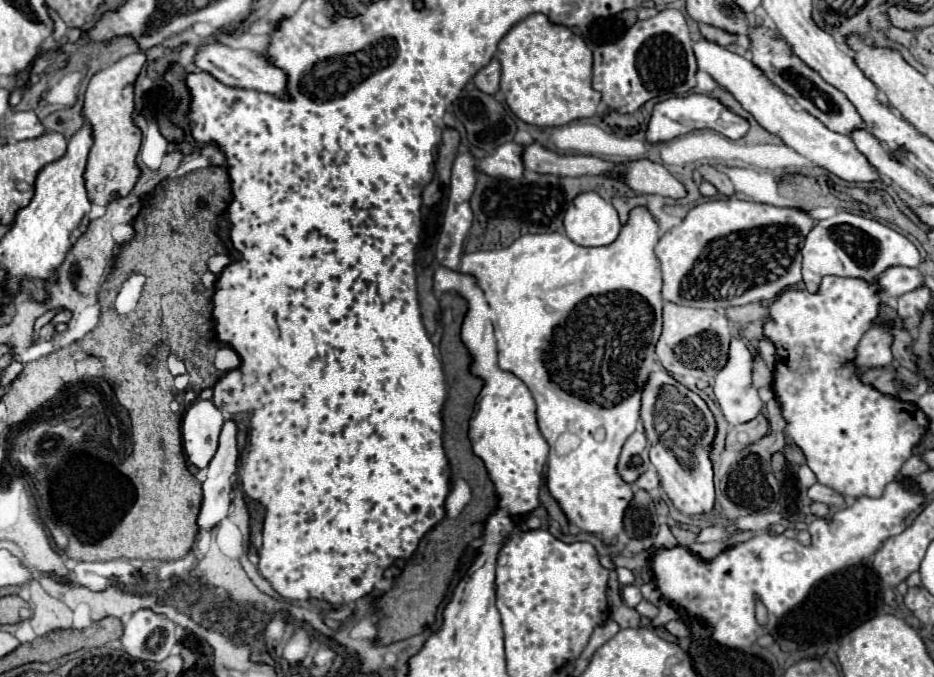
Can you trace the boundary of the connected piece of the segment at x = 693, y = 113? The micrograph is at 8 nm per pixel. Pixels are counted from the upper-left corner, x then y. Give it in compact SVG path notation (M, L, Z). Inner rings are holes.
M691 94L685 98L669 98L665 102L659 102L651 114L649 128L647 128L647 140L649 142L665 142L675 136L687 134L691 130L699 128L711 128L721 132L723 136L729 136L731 140L739 140L749 130L749 122L737 114L733 114L729 108L725 108L719 100L703 96L703 94Z

